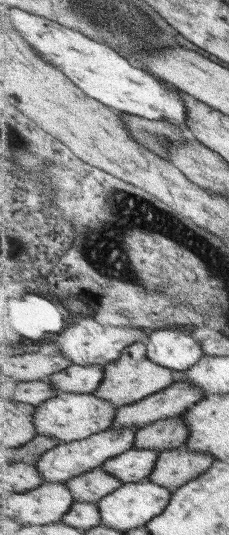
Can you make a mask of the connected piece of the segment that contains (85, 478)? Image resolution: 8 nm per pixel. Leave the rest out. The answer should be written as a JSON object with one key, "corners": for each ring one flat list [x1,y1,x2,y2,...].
{"corners":[[103,467,95,468,67,482,74,501,97,503,122,486,122,480]]}

